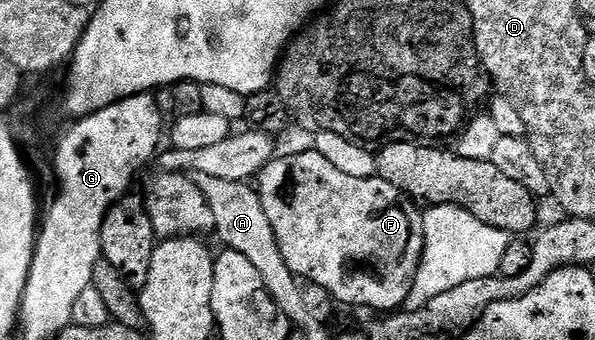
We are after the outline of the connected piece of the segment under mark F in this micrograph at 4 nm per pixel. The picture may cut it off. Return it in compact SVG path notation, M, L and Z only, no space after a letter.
M314 149L300 151L297 155L284 155L274 157L261 169L258 176L258 190L262 209L266 209L266 217L270 220L270 225L274 229L274 237L278 237L278 245L282 249L282 257L286 257L286 265L296 274L296 278L301 281L317 283L330 293L337 304L348 307L369 307L372 313L392 313L403 308L408 302L408 294L414 285L414 277L420 268L420 258L424 252L424 217L421 208L417 206L408 196L403 195L390 181L379 177L363 179L362 177L350 177L347 173L342 173L339 169L334 169L322 153Z

